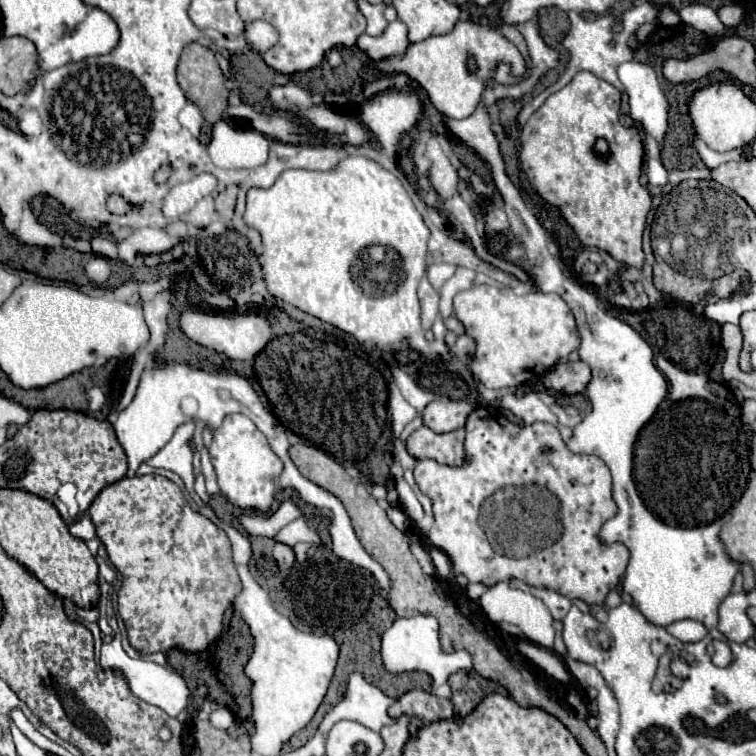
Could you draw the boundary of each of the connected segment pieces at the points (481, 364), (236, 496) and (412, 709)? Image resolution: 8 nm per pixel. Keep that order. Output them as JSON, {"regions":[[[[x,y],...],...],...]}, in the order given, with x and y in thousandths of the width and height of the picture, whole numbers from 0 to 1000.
{"regions":[[[[627,377],[601,393],[601,414],[614,427],[616,440],[630,451],[622,491],[648,512],[683,512],[693,504],[717,499],[735,478],[767,454],[754,406],[741,390],[701,385],[683,390],[672,380]]],[[[302,549],[296,560],[283,570],[278,589],[278,607],[288,628],[291,649],[307,668],[320,673],[354,676],[365,652],[365,634],[373,626],[373,610],[357,594],[354,581],[339,567],[325,549]]],[[[545,911],[529,919],[521,933],[513,938],[516,948],[529,948],[529,946],[542,948],[542,970],[548,972],[558,959],[566,959],[579,951],[593,951],[598,948],[598,930],[595,925],[579,925],[571,917]]]]}

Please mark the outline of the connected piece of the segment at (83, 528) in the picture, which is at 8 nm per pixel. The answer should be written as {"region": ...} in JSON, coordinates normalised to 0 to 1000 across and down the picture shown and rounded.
{"region":[[[111,679],[111,681],[106,681],[101,689],[95,689],[95,692],[93,692],[93,705],[95,705],[98,710],[103,710],[103,713],[111,713],[111,716],[127,710],[127,697],[124,697],[119,681]]]}

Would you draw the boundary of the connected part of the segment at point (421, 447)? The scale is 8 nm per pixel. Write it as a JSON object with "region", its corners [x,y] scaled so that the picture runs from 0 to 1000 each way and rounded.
{"region":[[[563,562],[537,581],[540,597],[550,607],[577,607],[590,615],[608,615],[614,607],[614,567],[598,573],[574,573]]]}

